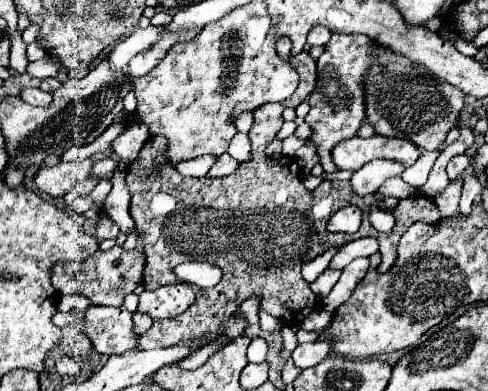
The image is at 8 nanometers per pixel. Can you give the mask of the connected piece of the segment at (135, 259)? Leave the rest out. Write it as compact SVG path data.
M131 232L123 246L113 246L107 252L95 252L85 260L73 262L55 262L51 268L51 284L59 294L75 294L75 286L85 294L95 306L121 306L123 298L133 292L143 282L145 254L143 250L131 250L137 242L137 235Z

